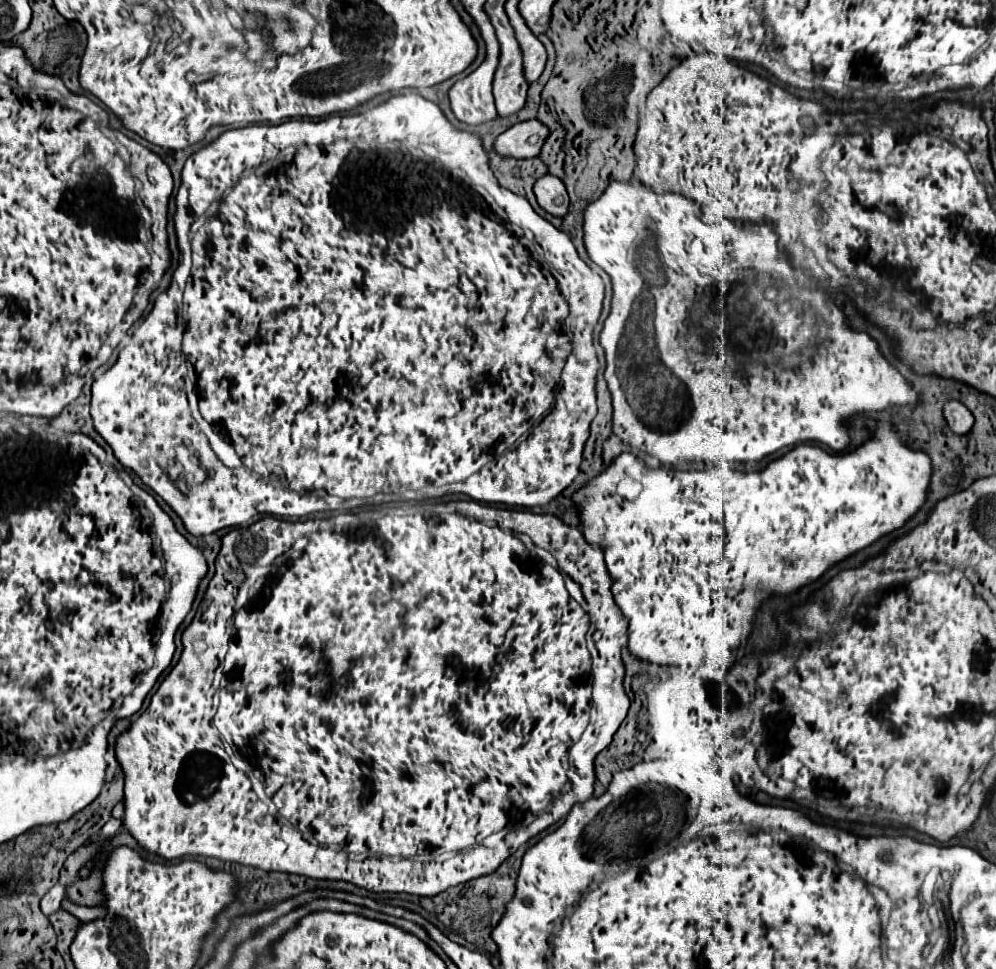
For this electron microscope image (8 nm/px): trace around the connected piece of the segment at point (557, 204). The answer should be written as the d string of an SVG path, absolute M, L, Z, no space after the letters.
M547 173L545 177L537 179L533 185L537 203L551 215L555 217L563 217L567 213L569 207L569 195L565 191L565 185L559 177L553 177L551 173Z

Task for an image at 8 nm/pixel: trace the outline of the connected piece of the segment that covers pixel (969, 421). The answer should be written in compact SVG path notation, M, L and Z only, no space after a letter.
M949 401L945 405L945 419L947 419L949 429L957 435L965 435L969 433L969 429L973 429L973 415L959 401Z

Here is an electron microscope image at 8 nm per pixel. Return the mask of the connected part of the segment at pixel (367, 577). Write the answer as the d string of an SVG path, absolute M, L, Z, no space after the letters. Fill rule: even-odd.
M473 499L470 500L458 500L450 501L448 503L440 502L429 502L422 504L419 507L419 503L413 505L402 504L401 502L392 502L386 505L379 505L373 510L361 511L361 513L345 513L345 515L337 515L337 517L331 517L331 519L315 519L315 521L305 521L305 523L287 523L287 521L281 521L281 519L275 519L275 517L265 517L257 523L253 523L251 527L245 527L245 529L233 529L229 531L225 537L221 539L221 550L219 554L227 554L225 559L230 564L231 570L224 571L222 567L217 564L214 577L209 583L206 591L207 597L210 602L205 602L205 599L201 603L195 614L195 619L191 621L191 625L183 631L183 653L181 653L181 659L179 663L173 667L173 671L165 677L165 681L161 683L161 687L157 689L157 693L153 695L151 699L151 705L149 709L131 725L131 729L127 733L123 733L119 739L117 739L117 745L115 745L115 753L117 753L117 761L121 763L123 767L123 773L125 773L125 819L123 819L123 827L139 841L139 845L147 851L153 851L165 859L179 859L179 857L185 857L185 855L201 855L201 857L215 857L215 859L223 859L223 861L235 861L235 863L241 863L241 865L251 865L251 867L257 867L257 869L263 869L263 871L283 871L283 873L295 873L295 875L305 875L305 877L313 877L313 879L333 879L333 881L349 881L361 889L367 889L367 891L373 891L373 893L409 893L409 895L419 895L419 897L433 897L449 887L455 887L455 885L461 885L461 883L467 883L471 879L477 879L481 875L489 875L493 873L511 853L515 853L523 843L527 843L531 837L535 837L537 833L545 831L547 827L551 827L553 823L557 823L563 815L567 815L571 811L571 807L575 803L583 803L585 799L591 799L593 797L593 789L595 789L595 757L601 749L605 749L609 743L611 743L611 737L615 735L615 731L619 729L621 721L625 719L627 715L627 709L629 709L629 699L623 691L623 677L625 677L625 667L623 667L623 661L621 661L621 649L623 645L627 645L627 623L625 619L621 619L621 611L619 607L615 605L613 601L613 595L611 595L611 577L607 571L603 550L595 545L589 545L585 541L585 537L581 535L581 531L577 527L569 527L565 525L563 521L559 521L555 515L535 515L535 513L529 513L527 510L518 510L512 508L495 509L495 506L490 504L486 505L479 503ZM515 533L525 533L527 537L531 537L531 541L537 545L537 547L545 547L549 553L551 553L557 561L558 568L563 572L565 583L563 583L563 577L561 573L547 565L545 561L541 561L535 553L531 553L525 543L515 537ZM253 555L271 555L277 557L277 561L273 565L267 565L263 567L261 575L255 579L255 583L249 587L249 593L247 593L247 603L235 613L235 619L233 615L235 612L235 599L240 586L245 583L248 579L247 571L250 567L249 561L255 559ZM229 622L233 622L233 633L231 633L231 639L229 639L229 651L225 655L225 661L223 661L223 667L219 665L219 653L223 651L222 641L228 641L227 629L229 629ZM587 645L589 645L589 651L593 655L593 703L595 703L595 709L591 713L591 719L589 719L589 711L591 711L591 655L587 651ZM215 681L217 682L219 697L221 697L221 703L219 703L219 711L213 718L213 695L216 694L216 689L213 687ZM191 697L201 697L197 699L197 707L189 705L187 707L179 701L191 701ZM222 741L229 741L233 743L232 749L229 750L230 760L225 755L225 747L223 747Z

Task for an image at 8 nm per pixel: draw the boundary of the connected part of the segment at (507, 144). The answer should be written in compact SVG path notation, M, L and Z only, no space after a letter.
M529 119L501 133L495 139L495 149L497 153L503 153L503 157L517 157L517 159L537 157L547 137L549 129L539 119Z

